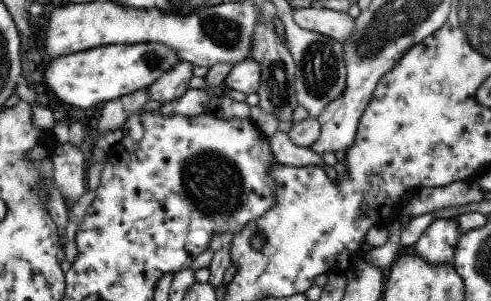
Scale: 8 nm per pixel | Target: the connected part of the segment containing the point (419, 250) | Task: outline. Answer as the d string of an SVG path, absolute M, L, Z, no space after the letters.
M437 219L413 245L414 254L431 266L453 264L459 237L456 219Z

